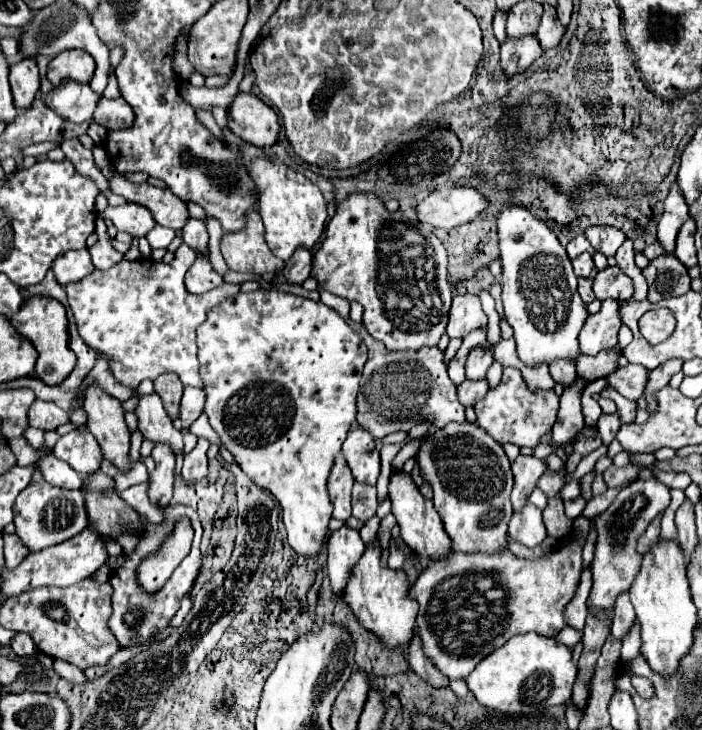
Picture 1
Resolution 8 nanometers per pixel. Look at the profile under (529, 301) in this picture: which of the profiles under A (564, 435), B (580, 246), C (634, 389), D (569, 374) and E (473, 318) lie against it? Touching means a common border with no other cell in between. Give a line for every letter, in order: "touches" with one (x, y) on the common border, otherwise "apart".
A: touches (583, 378)
B: touches (566, 253)
C: touches (611, 372)
D: touches (567, 358)
E: apart

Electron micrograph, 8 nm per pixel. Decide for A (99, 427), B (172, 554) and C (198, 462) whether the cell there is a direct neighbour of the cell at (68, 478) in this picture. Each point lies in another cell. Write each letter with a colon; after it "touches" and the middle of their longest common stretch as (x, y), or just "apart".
A: apart
B: apart
C: apart

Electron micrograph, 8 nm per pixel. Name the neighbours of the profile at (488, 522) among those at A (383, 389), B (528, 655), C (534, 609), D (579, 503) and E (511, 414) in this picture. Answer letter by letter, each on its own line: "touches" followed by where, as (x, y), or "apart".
A: touches (447, 422)
B: apart
C: touches (480, 551)
D: apart
E: touches (488, 433)

